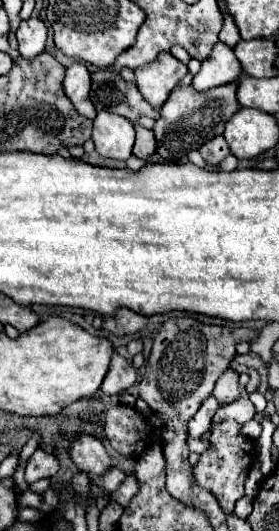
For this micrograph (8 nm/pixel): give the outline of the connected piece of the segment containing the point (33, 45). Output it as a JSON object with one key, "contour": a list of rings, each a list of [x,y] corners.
{"contour":[[[38,19],[22,21],[16,31],[16,39],[20,43],[20,49],[18,49],[20,55],[26,59],[34,59],[36,55],[40,55],[46,47],[46,35],[48,35],[48,29],[42,21]]]}

